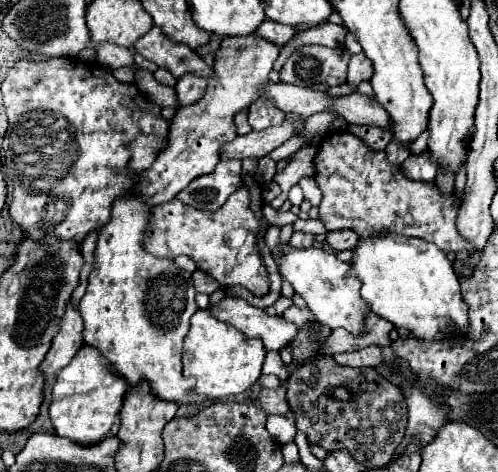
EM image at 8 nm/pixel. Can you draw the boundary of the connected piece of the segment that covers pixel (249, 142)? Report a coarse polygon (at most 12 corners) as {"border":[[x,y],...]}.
{"border":[[288,124],[236,136],[220,148],[222,160],[262,158],[292,136]]}

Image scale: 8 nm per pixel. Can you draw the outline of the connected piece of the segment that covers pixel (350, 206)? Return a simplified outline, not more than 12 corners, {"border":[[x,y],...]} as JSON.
{"border":[[352,132],[314,158],[328,230],[468,248],[452,196]]}

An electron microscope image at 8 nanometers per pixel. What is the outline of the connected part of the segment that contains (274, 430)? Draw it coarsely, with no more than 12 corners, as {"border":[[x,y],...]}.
{"border":[[270,416],[266,428],[280,444],[296,434],[292,416]]}

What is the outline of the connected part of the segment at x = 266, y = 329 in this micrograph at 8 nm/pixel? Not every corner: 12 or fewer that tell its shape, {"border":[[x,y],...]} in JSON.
{"border":[[224,296],[208,308],[266,350],[282,350],[296,326],[242,298]]}

